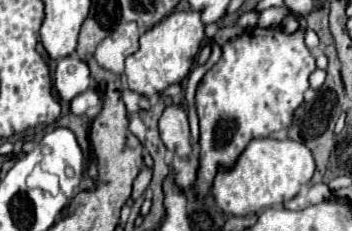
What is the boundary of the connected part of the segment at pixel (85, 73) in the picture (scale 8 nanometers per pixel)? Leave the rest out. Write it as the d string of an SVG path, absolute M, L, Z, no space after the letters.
M67 55L57 63L55 87L63 101L71 101L75 95L87 91L93 85L89 65L77 55Z

